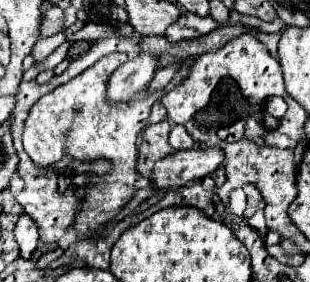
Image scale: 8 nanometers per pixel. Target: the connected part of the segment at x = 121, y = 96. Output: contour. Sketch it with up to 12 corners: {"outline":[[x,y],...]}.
{"outline":[[138,54],[108,80],[108,102],[122,104],[152,80],[158,56]]}

